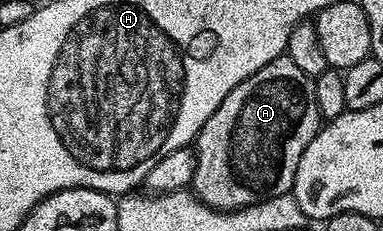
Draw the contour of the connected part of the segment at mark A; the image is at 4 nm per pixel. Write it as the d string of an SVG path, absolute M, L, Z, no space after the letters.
M287 56L272 60L260 68L248 80L236 84L228 96L208 116L204 128L198 133L193 143L194 179L192 193L206 206L213 210L239 210L262 202L266 198L275 198L281 194L289 194L294 189L296 168L300 164L300 156L304 156L304 148L312 144L320 129L320 115L314 78L306 75Z

